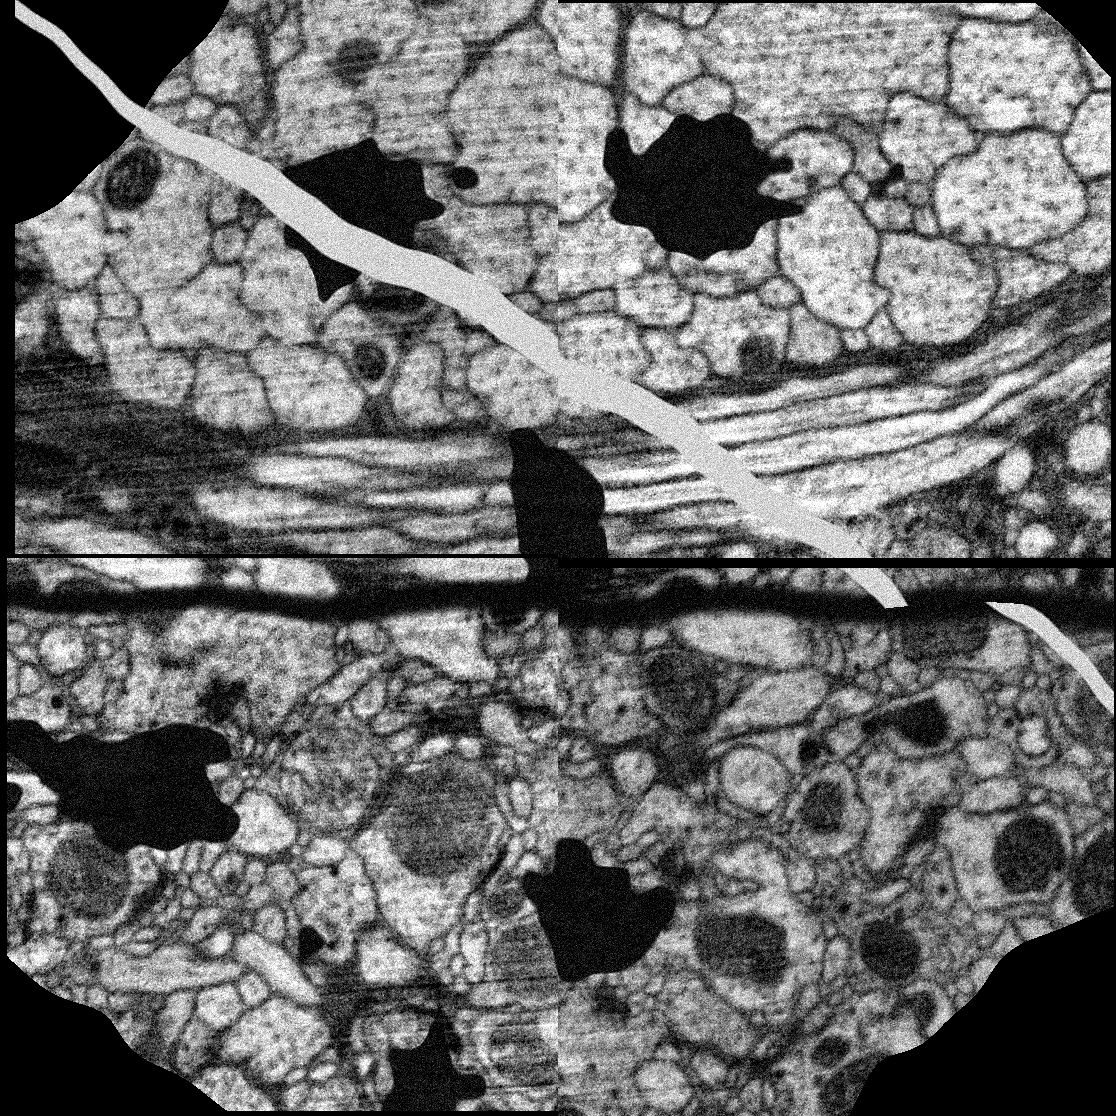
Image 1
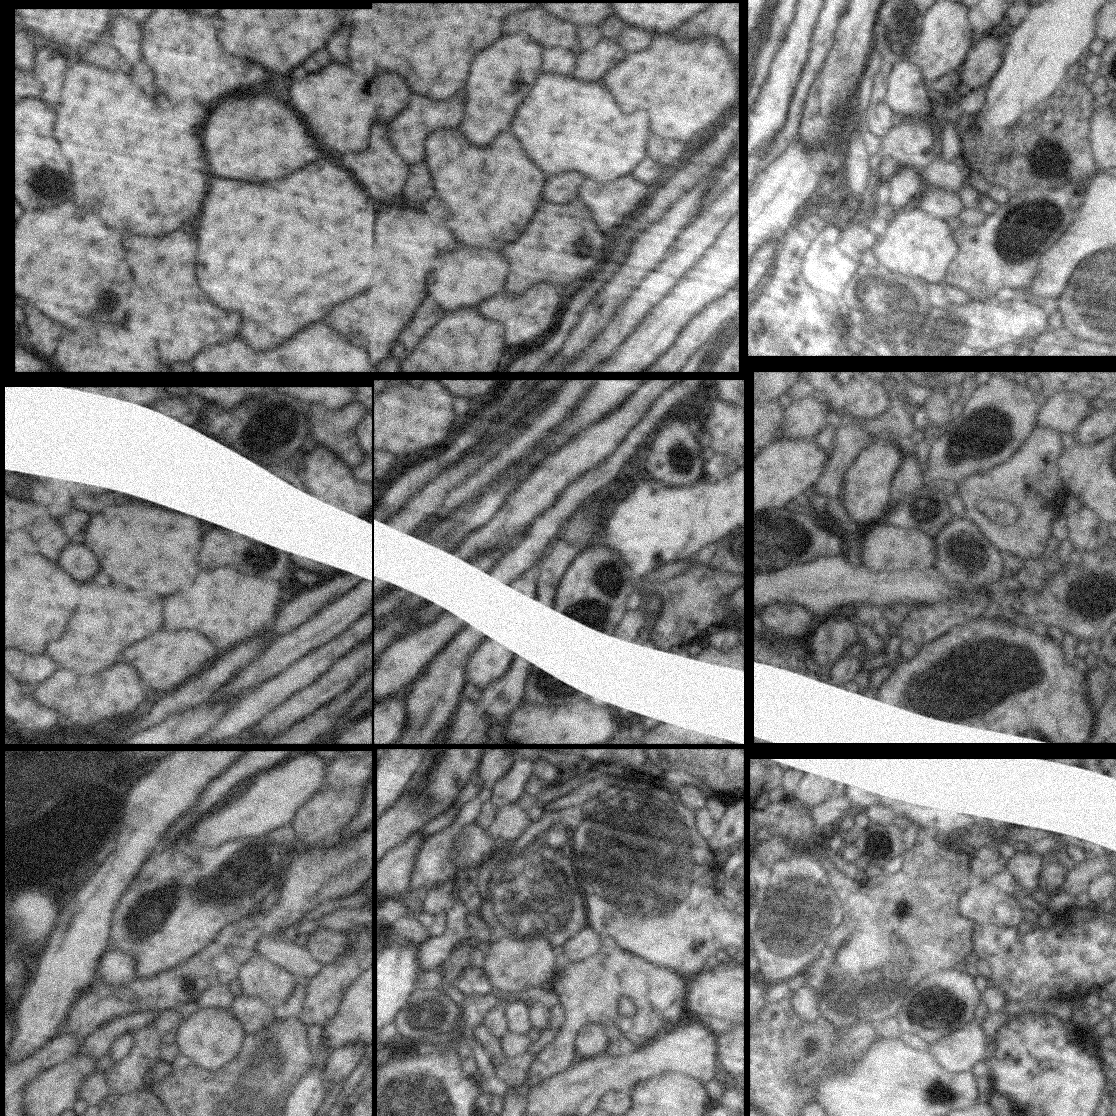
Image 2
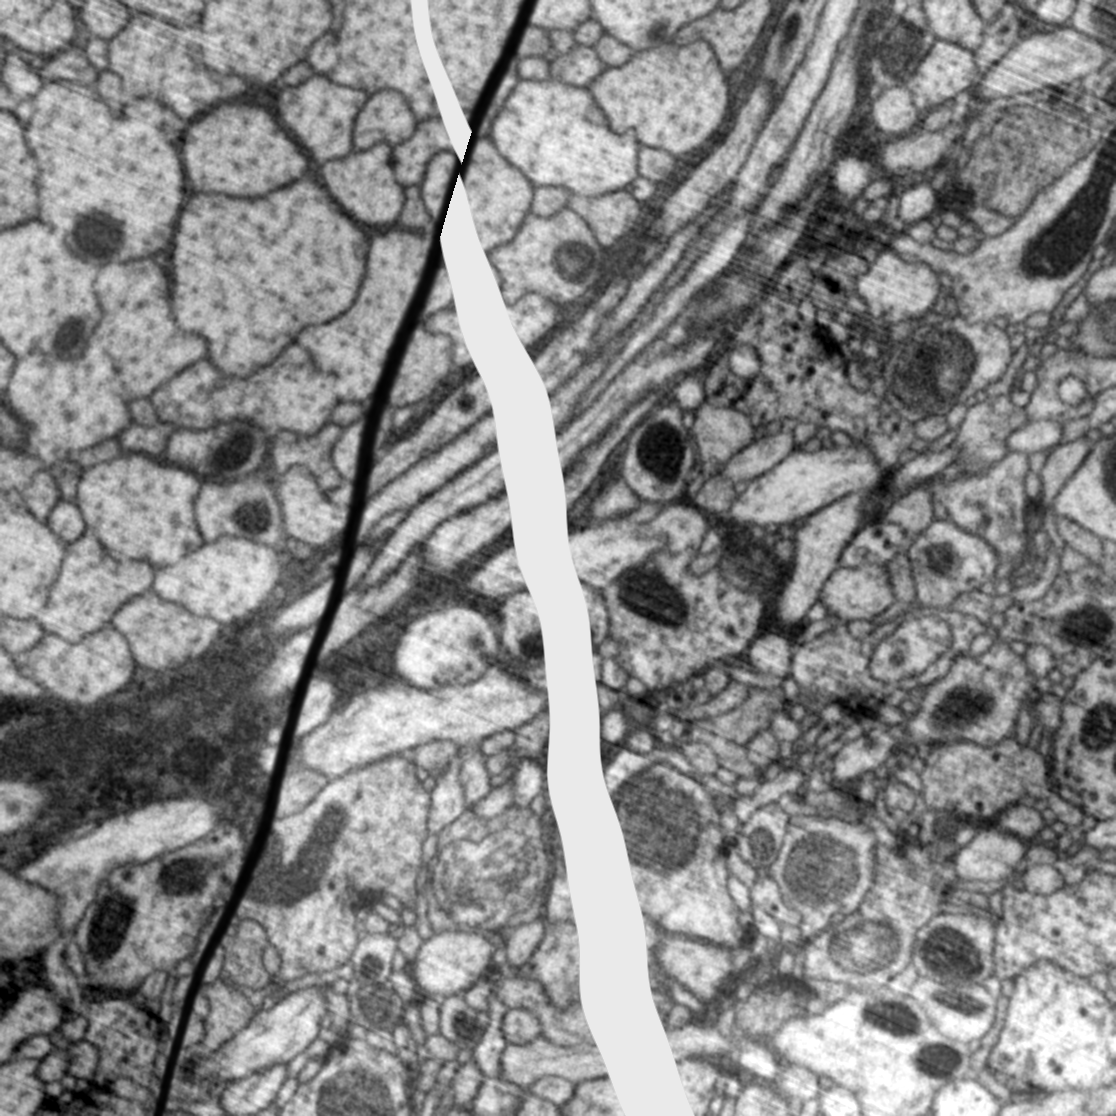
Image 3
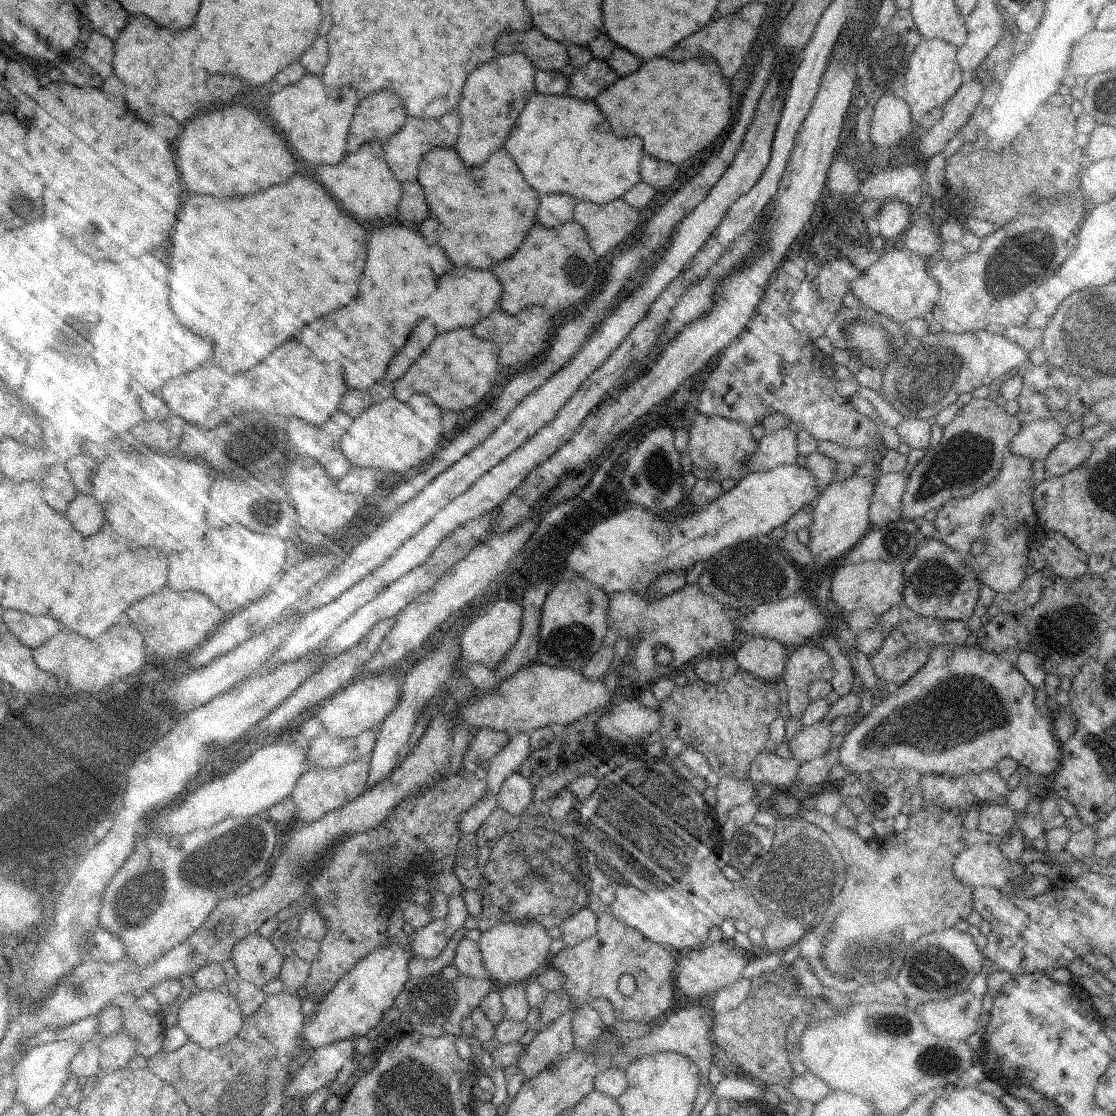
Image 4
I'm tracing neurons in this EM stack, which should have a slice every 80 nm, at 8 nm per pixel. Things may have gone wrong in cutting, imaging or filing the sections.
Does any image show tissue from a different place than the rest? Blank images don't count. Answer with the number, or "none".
none

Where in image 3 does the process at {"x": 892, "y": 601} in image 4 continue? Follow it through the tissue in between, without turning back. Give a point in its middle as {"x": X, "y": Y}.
{"x": 860, "y": 593}

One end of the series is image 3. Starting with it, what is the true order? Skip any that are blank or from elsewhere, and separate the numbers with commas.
3, 1, 4, 2

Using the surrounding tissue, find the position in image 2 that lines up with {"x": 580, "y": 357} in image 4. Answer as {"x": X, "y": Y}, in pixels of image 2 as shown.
{"x": 585, "y": 333}

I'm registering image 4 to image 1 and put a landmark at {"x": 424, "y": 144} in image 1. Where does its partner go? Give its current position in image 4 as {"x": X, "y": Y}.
{"x": 180, "y": 356}

